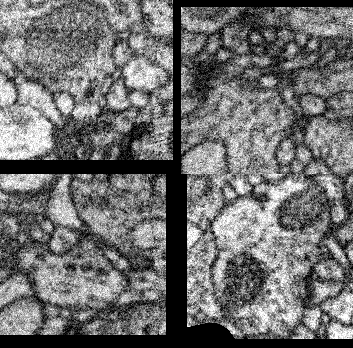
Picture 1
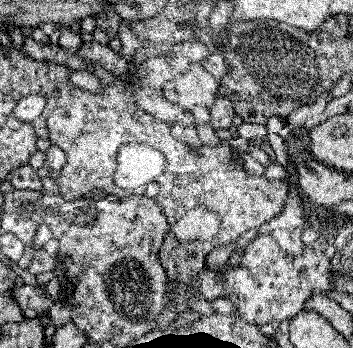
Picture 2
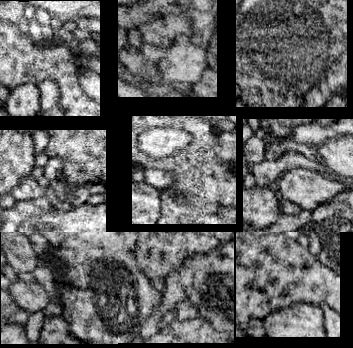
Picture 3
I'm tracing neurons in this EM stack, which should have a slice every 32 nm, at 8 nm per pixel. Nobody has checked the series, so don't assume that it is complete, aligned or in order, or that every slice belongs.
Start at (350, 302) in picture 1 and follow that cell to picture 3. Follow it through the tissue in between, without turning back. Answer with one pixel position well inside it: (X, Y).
(30, 297)

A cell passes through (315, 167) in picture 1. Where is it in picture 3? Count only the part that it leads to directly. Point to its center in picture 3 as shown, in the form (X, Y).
(28, 189)

